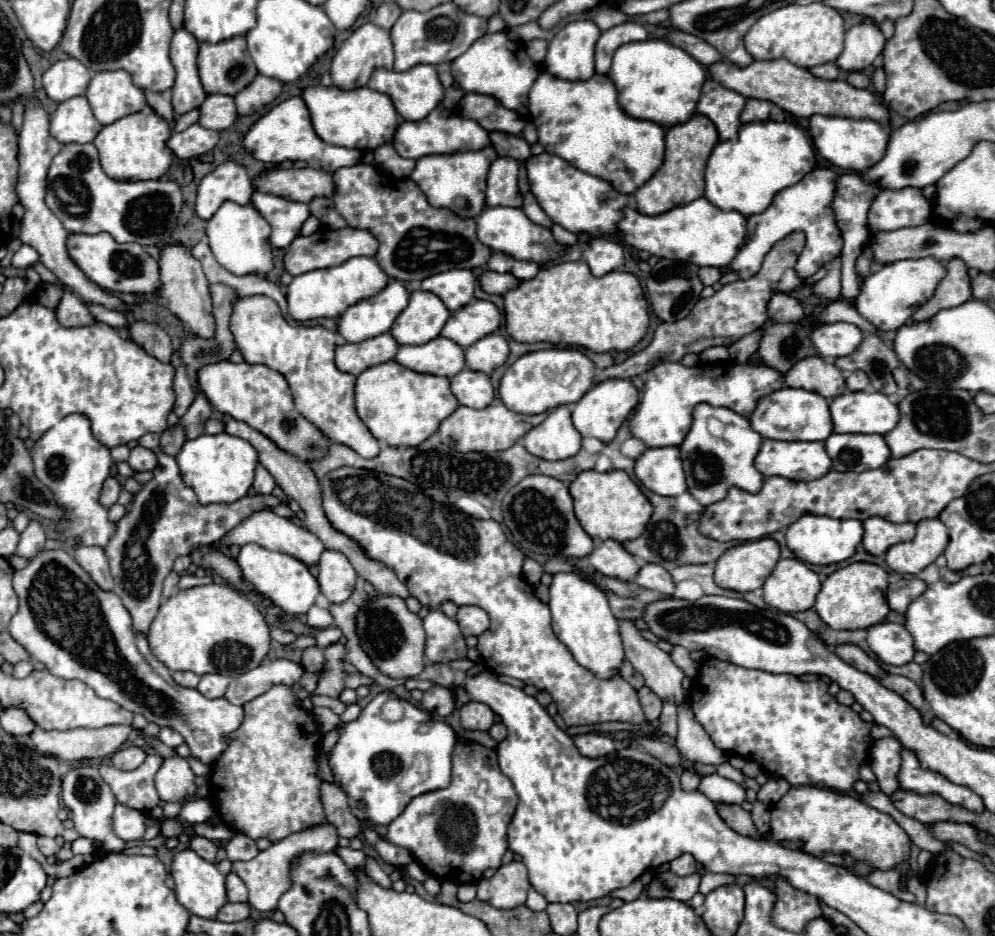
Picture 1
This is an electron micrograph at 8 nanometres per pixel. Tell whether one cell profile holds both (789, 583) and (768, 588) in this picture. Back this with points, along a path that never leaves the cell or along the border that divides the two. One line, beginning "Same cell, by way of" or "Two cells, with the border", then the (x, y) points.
Same cell, by way of (778, 588)

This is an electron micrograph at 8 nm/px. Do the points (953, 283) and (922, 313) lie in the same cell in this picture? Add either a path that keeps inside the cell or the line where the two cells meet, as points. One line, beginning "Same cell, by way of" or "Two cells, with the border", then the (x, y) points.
Same cell, by way of (939, 298)

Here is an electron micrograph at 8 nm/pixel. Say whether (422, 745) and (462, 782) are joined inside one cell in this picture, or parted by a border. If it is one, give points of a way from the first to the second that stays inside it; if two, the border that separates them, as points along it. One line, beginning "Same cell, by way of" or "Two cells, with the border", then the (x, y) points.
Two cells, with the border (407, 806), (411, 799), (419, 795), (438, 791), (450, 785), (452, 779), (451, 755), (453, 754), (455, 743), (460, 736)

